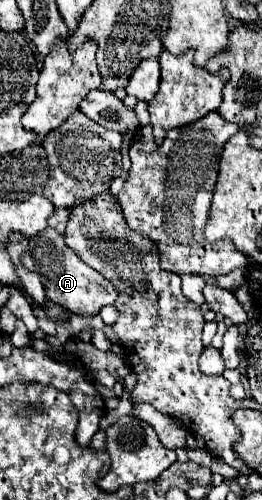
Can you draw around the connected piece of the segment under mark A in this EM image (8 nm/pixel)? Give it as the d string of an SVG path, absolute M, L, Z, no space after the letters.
M46 228L34 238L30 238L30 256L34 260L34 270L42 278L46 298L64 306L66 310L88 316L88 314L98 314L102 306L116 302L118 292L114 290L114 286L106 282L106 278L102 278L94 268L84 264L80 256L66 246L64 236L58 230Z

